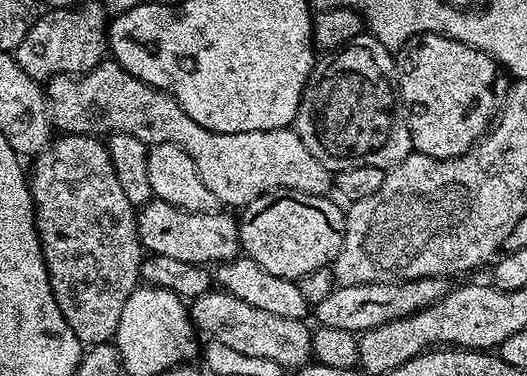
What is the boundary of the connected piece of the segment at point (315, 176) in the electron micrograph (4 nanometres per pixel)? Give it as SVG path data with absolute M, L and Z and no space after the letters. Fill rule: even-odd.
M105 61L89 71L87 75L81 76L78 80L72 77L58 77L49 82L46 87L47 94L50 96L50 114L55 126L61 132L70 135L90 135L95 136L96 130L103 133L115 133L122 131L130 133L130 137L138 137L138 141L149 145L154 143L173 143L182 148L194 161L194 169L198 169L198 177L202 177L202 185L218 197L222 205L228 203L235 209L242 209L250 201L254 201L262 193L276 191L280 187L294 189L302 193L311 195L329 194L334 187L334 175L329 171L310 149L298 137L295 129L279 127L269 131L247 131L246 133L218 133L198 125L182 105L172 95L164 91L157 91L156 88L147 83L135 79L133 75L125 71L119 63L115 61Z

